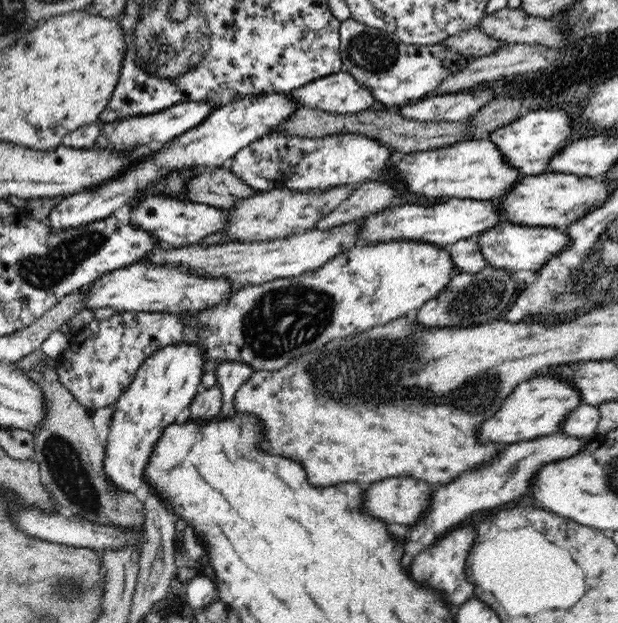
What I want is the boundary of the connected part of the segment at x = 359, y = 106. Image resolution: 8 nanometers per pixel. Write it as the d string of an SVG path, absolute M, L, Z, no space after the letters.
M343 70L313 80L309 84L305 84L305 86L285 93L285 95L291 97L297 103L297 108L309 107L310 109L319 109L331 114L360 113L375 107L371 91L367 91L367 87L359 85L359 81L355 81L355 77L351 77L349 73Z

